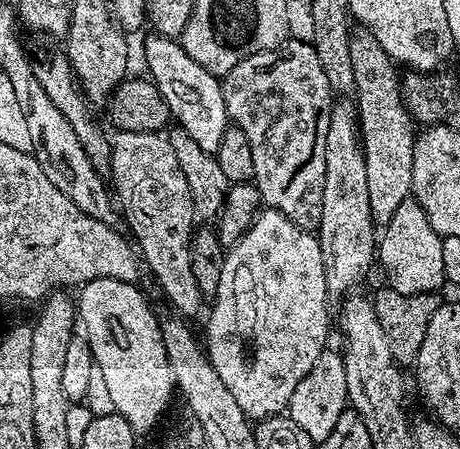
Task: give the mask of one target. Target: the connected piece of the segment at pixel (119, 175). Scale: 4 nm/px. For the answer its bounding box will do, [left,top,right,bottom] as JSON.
[108,131,204,316]

